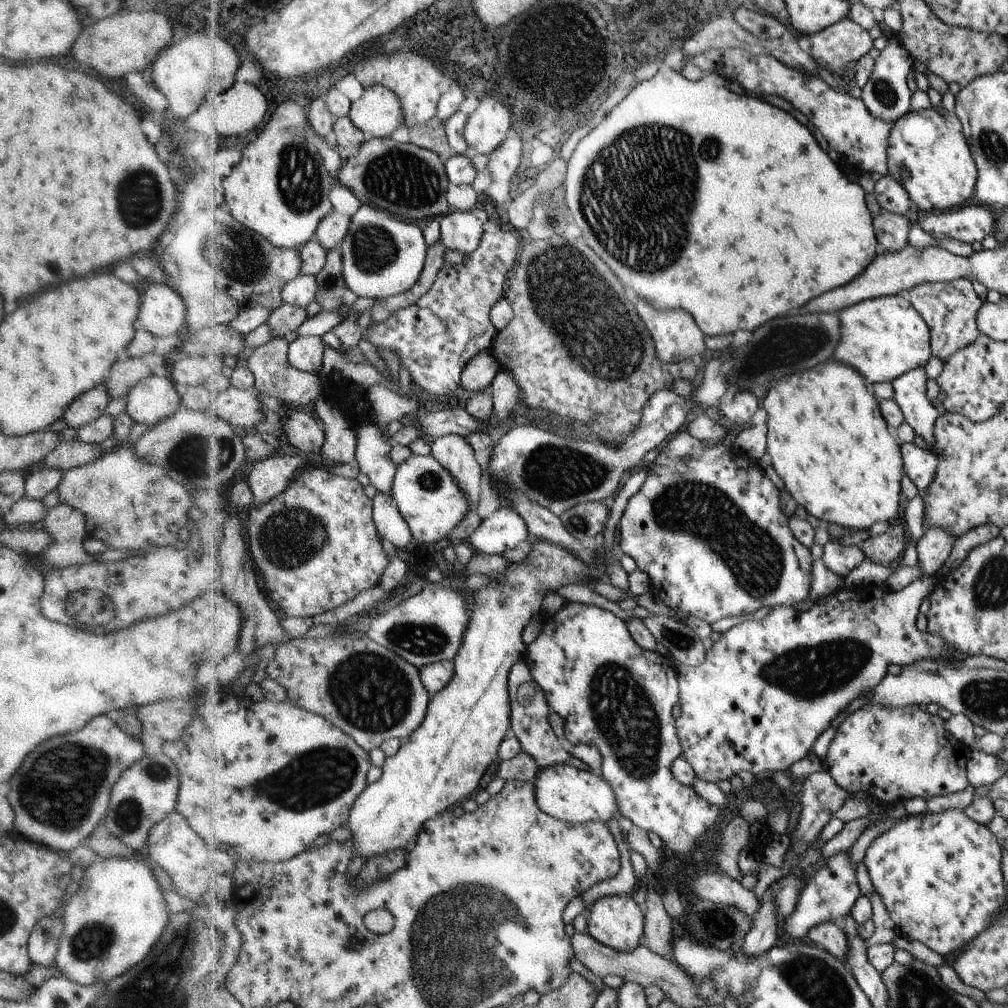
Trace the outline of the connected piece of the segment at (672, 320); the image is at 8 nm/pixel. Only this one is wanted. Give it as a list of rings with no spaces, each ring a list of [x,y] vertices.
[[[638,300],[636,302],[636,310],[640,314],[640,318],[644,318],[649,333],[655,342],[657,357],[665,363],[680,363],[683,360],[691,359],[692,356],[699,354],[704,356],[704,333],[696,324],[696,318],[692,318],[692,314],[688,314],[686,310],[662,310],[654,308],[652,304]]]

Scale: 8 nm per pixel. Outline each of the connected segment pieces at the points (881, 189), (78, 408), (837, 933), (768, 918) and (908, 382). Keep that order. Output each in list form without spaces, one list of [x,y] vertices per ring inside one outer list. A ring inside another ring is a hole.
[[[884,175],[875,182],[875,197],[882,209],[906,215],[912,202],[909,192],[891,175]]]
[[[100,383],[72,402],[65,410],[62,419],[69,427],[78,430],[89,422],[96,420],[99,416],[104,415],[104,410],[106,410],[110,401],[109,388],[104,383]]]
[[[824,921],[808,931],[808,938],[818,947],[826,949],[847,966],[845,958],[849,949],[847,935],[834,921]]]
[[[769,886],[762,894],[758,912],[752,916],[751,929],[744,937],[742,950],[755,957],[772,949],[778,940],[778,921],[775,898]]]
[[[924,368],[914,369],[908,373],[904,373],[902,377],[892,381],[894,389],[894,400],[896,404],[902,409],[905,422],[907,422],[912,428],[915,434],[921,436],[926,441],[926,444],[930,447],[930,451],[933,452],[935,447],[934,438],[934,425],[938,416],[938,410],[930,404],[930,401],[926,397],[926,373]]]

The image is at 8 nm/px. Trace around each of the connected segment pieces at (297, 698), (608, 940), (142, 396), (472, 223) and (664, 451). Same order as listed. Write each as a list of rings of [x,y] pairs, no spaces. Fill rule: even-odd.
[[[356,632],[327,638],[313,633],[308,637],[292,639],[276,648],[274,659],[265,667],[274,680],[287,688],[290,700],[324,715],[370,752],[381,748],[388,739],[406,740],[424,724],[428,714],[430,691],[424,684],[422,670],[368,634]]]
[[[632,894],[608,895],[595,900],[587,911],[587,932],[607,947],[631,951],[638,946],[645,920]]]
[[[150,375],[129,392],[126,411],[133,418],[134,424],[141,422],[149,427],[154,426],[181,410],[181,392],[170,377]]]
[[[481,206],[467,211],[454,210],[441,220],[442,240],[448,249],[459,250],[464,255],[470,254],[478,248],[485,233],[482,226],[487,220],[488,216]]]
[[[685,428],[670,437],[660,450],[658,458],[651,464],[648,476],[641,486],[626,504],[626,508],[618,524],[617,550],[619,553],[631,556],[637,568],[646,572],[651,578],[651,593],[656,600],[662,600],[668,608],[671,608],[685,620],[688,616],[696,616],[708,624],[714,624],[722,618],[740,616],[755,612],[763,606],[777,607],[778,605],[793,606],[804,601],[808,596],[810,584],[812,584],[812,554],[793,534],[788,526],[788,518],[784,516],[780,508],[780,492],[768,480],[764,470],[756,464],[740,466],[736,458],[730,452],[730,446],[726,444],[704,444],[699,438],[691,435]]]

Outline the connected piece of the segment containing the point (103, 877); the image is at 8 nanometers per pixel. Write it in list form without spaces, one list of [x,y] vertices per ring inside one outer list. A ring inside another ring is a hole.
[[[126,857],[98,858],[89,866],[78,891],[67,898],[64,928],[53,965],[77,985],[110,982],[140,962],[167,925],[163,889],[146,863]]]

